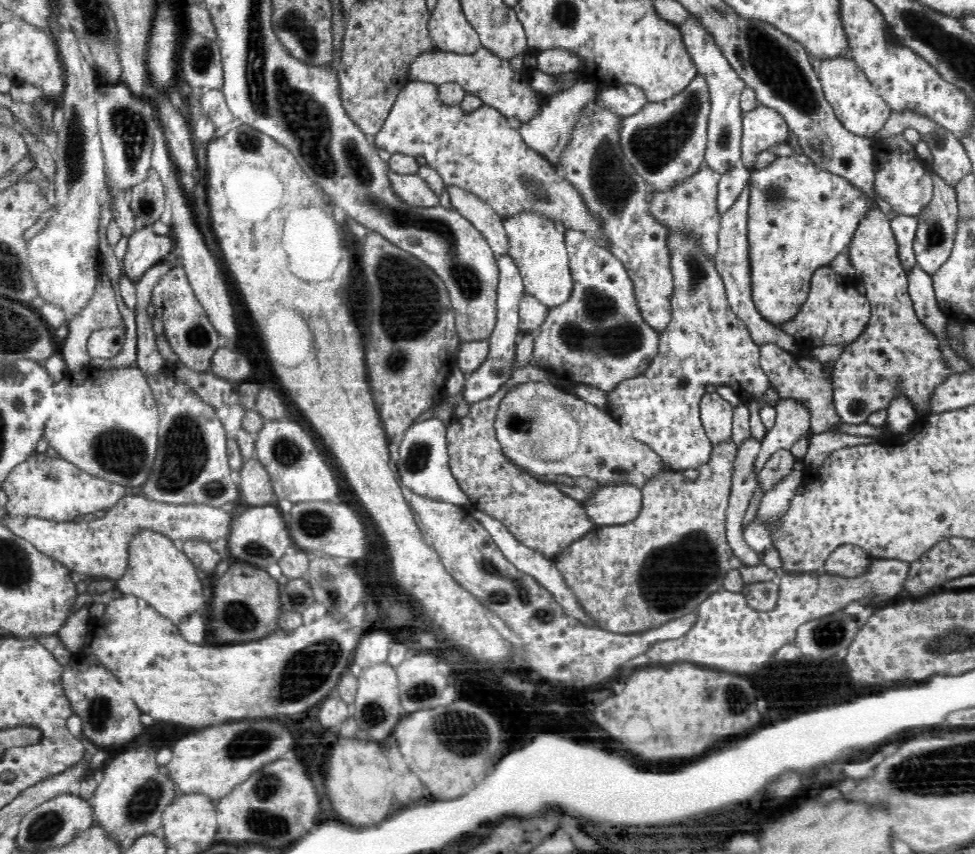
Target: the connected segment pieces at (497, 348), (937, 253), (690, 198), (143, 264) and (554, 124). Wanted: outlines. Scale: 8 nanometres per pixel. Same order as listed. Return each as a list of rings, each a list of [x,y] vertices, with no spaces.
[[[506,254],[496,256],[499,265],[499,284],[497,288],[497,321],[495,329],[490,337],[488,356],[477,368],[476,372],[470,374],[463,386],[464,399],[468,403],[481,401],[498,393],[502,385],[510,378],[515,370],[516,336],[522,334],[520,330],[519,302],[525,295],[523,280],[516,263]]]
[[[931,171],[933,182],[933,197],[922,210],[919,216],[919,229],[913,249],[917,266],[922,267],[928,274],[934,274],[947,260],[953,249],[959,220],[959,206],[957,205],[957,194],[952,185],[948,185],[938,173]]]
[[[707,166],[700,169],[692,178],[680,182],[672,192],[654,192],[650,202],[650,213],[658,222],[662,222],[667,230],[687,230],[699,238],[700,245],[715,258],[719,241],[720,213],[717,212],[717,192],[721,175]]]
[[[142,227],[128,237],[128,248],[124,253],[123,273],[137,283],[151,266],[162,262],[168,252],[176,249],[176,243],[168,236],[158,236],[152,227]]]
[[[580,78],[574,86],[568,90],[561,91],[548,98],[548,104],[544,106],[543,112],[532,118],[527,125],[522,124],[519,134],[523,141],[530,148],[534,149],[538,155],[547,159],[552,166],[560,167],[560,158],[564,151],[565,144],[573,134],[574,126],[580,116],[580,110],[590,103],[591,100],[598,98],[600,88],[589,79]]]

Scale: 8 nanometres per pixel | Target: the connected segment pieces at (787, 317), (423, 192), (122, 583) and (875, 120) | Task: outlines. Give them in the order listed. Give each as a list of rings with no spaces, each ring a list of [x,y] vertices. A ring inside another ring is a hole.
[[[796,150],[790,158],[779,158],[762,170],[752,170],[748,236],[750,236],[751,291],[760,314],[773,325],[790,321],[806,302],[811,278],[816,269],[826,266],[847,250],[857,223],[867,211],[867,198],[844,177],[820,169]]]
[[[388,172],[389,184],[392,192],[400,197],[405,204],[415,208],[426,208],[439,205],[439,195],[428,186],[428,183],[417,174],[399,174]]]
[[[140,529],[131,535],[128,558],[127,572],[123,578],[116,580],[115,589],[120,593],[144,599],[158,614],[169,618],[175,625],[180,624],[184,616],[196,613],[207,620],[207,603],[196,575],[196,567],[183,553],[179,543],[155,529]]]
[[[850,58],[821,60],[817,76],[822,85],[824,97],[840,123],[844,124],[844,129],[858,136],[875,139],[875,135],[884,127],[892,110],[878,95],[877,90],[873,88],[868,77],[856,66],[856,63]]]

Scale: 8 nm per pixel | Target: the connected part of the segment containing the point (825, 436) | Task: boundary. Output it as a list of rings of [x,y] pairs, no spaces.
[[[826,431],[821,433],[812,433],[807,444],[807,451],[802,463],[805,466],[822,466],[824,460],[840,448],[848,446],[858,446],[859,444],[871,444],[880,442],[880,440],[871,436],[852,436],[851,434],[842,434],[841,432]]]

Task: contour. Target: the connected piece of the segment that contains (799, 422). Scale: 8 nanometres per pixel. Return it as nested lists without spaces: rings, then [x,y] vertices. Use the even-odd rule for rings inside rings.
[[[780,398],[774,407],[776,420],[770,424],[771,429],[761,440],[761,447],[752,467],[754,472],[759,473],[776,450],[791,450],[792,444],[811,430],[810,409],[804,403]]]

